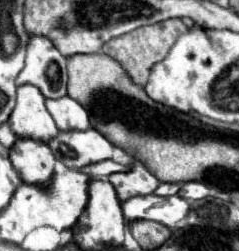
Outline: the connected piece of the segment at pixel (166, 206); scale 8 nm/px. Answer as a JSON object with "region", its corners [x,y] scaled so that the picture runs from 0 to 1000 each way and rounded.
{"region":[[[628,773],[628,781],[561,781],[510,805],[510,837],[519,837],[527,884],[636,876],[703,908],[728,908],[728,892],[753,884],[787,853],[795,813],[762,797],[753,781],[678,789],[678,781]]]}

